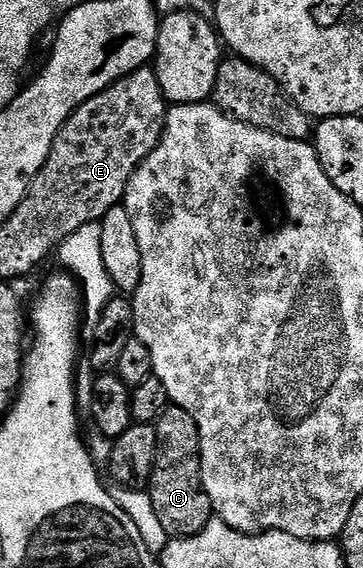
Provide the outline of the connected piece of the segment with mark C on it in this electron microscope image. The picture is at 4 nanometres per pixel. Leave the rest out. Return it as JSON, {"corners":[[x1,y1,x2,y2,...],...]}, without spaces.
{"corners":[[176,406,158,418,157,429,157,461,149,479,147,493,154,504,155,515,163,524,163,530,171,538,194,536,207,527,215,513,211,506,211,498,207,498,205,487,201,481,201,439,199,426,187,410]]}

